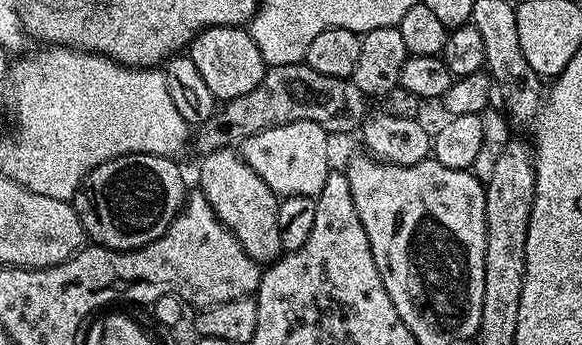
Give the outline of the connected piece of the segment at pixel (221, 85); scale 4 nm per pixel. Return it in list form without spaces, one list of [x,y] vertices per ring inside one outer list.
[[[212,25],[195,36],[188,46],[188,56],[200,71],[208,91],[219,102],[225,103],[246,95],[260,83],[267,71],[267,63],[260,55],[254,36],[237,25]]]

